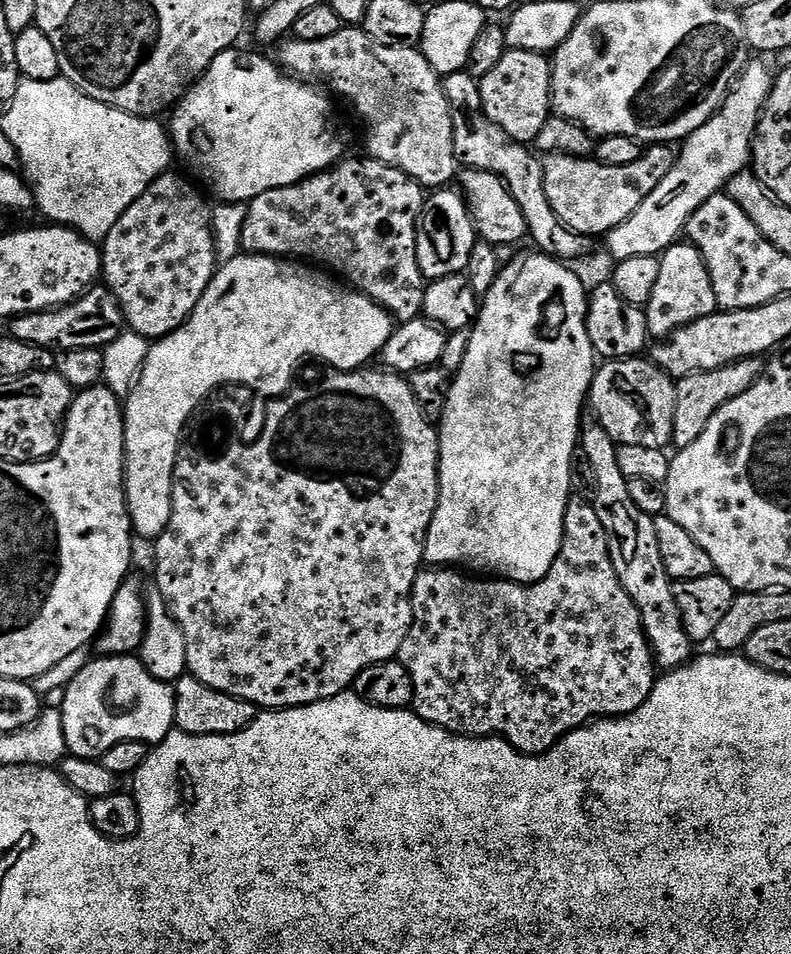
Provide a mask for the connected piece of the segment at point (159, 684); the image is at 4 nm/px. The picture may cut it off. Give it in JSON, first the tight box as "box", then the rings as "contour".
{"box":[59,655,175,760],"contour":[[[135,655],[100,656],[89,659],[84,669],[68,683],[62,693],[64,705],[59,705],[62,722],[65,728],[65,746],[71,755],[83,760],[102,758],[110,746],[118,742],[137,740],[149,746],[161,744],[174,730],[175,691],[167,683],[160,681],[147,671],[143,661]]]}

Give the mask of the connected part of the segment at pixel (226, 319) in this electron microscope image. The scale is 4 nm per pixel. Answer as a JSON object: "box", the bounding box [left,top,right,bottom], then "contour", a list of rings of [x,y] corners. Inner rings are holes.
{"box":[123,254,393,542],"contour":[[[251,254],[223,261],[190,319],[149,347],[140,379],[123,405],[124,494],[128,498],[133,533],[152,542],[166,530],[172,517],[174,466],[182,452],[180,435],[184,428],[186,432],[194,413],[209,399],[210,390],[220,384],[220,380],[232,383],[248,380],[248,384],[264,388],[269,398],[280,398],[293,387],[292,375],[304,356],[325,360],[332,370],[355,372],[363,369],[367,360],[375,361],[379,357],[392,337],[393,327],[392,315],[378,302],[345,286],[319,267],[288,258]]]}

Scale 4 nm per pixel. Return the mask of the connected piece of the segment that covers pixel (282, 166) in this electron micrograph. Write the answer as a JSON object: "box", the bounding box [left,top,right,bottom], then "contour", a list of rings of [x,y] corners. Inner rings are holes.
{"box":[170,47,341,204],"contour":[[[239,47],[227,48],[210,66],[205,70],[204,75],[189,88],[188,93],[179,104],[175,105],[172,116],[172,128],[170,124],[170,144],[175,155],[180,156],[205,180],[212,184],[214,191],[220,195],[221,201],[229,204],[247,204],[249,200],[258,198],[258,194],[266,194],[266,190],[271,188],[281,188],[296,184],[300,180],[307,180],[309,176],[316,175],[317,172],[324,172],[331,168],[333,164],[341,159],[340,144],[336,141],[336,136],[332,133],[332,128],[328,125],[328,119],[332,116],[332,104],[328,101],[327,91],[319,92],[317,85],[312,82],[305,82],[287,72],[280,67],[279,63],[267,60],[264,56],[259,56],[256,52],[239,52]]]}

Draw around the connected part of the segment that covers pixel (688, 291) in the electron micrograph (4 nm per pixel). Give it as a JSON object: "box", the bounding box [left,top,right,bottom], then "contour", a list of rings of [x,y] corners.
{"box":[646,242,718,341],"contour":[[[687,242],[671,244],[659,257],[659,262],[658,282],[654,282],[654,290],[648,299],[646,311],[649,337],[662,341],[688,324],[713,316],[718,309],[706,262],[693,244]]]}

